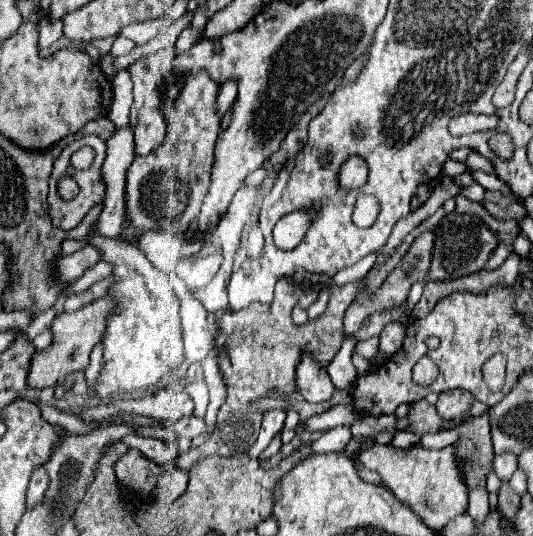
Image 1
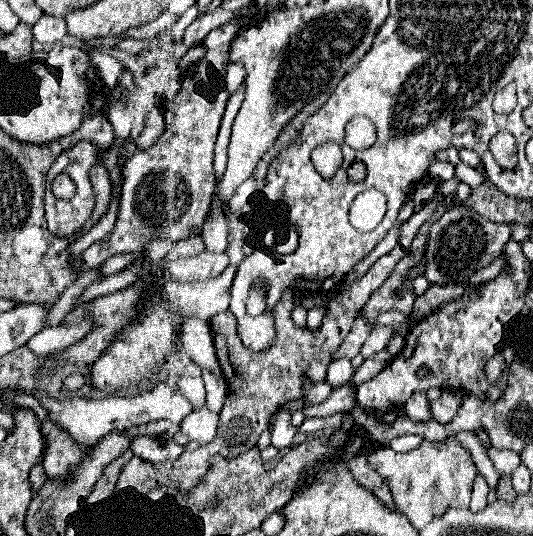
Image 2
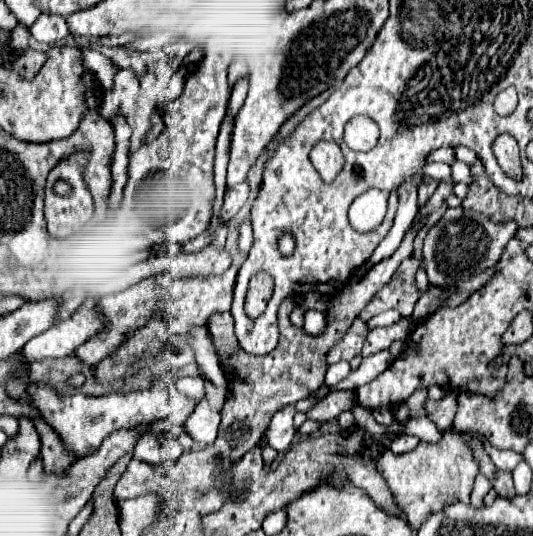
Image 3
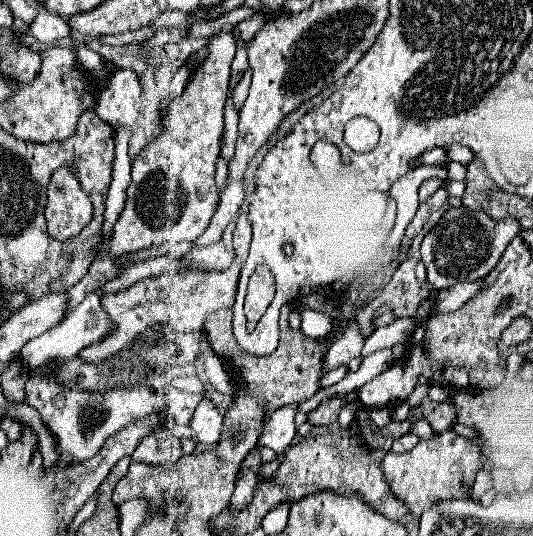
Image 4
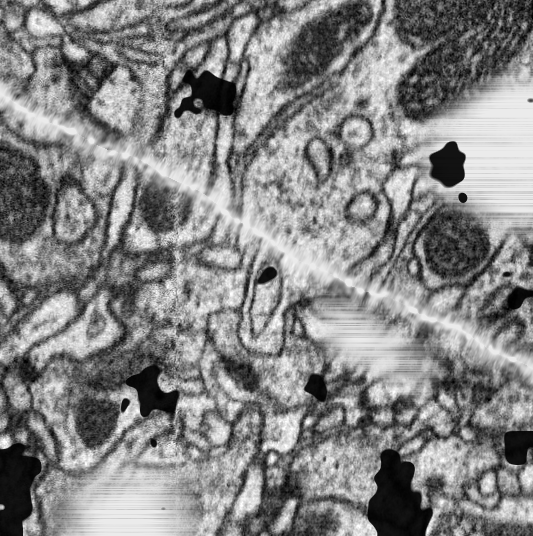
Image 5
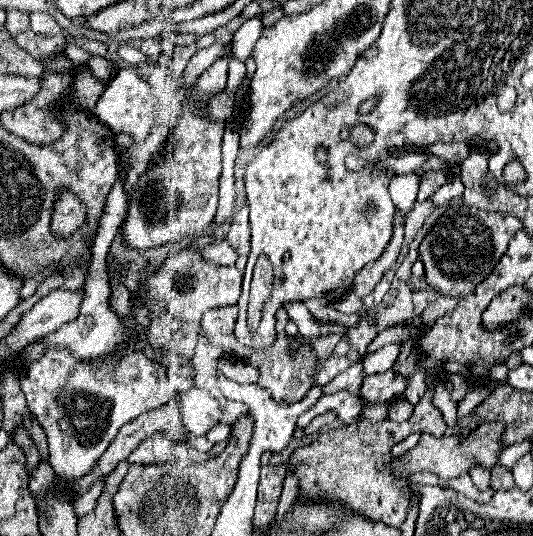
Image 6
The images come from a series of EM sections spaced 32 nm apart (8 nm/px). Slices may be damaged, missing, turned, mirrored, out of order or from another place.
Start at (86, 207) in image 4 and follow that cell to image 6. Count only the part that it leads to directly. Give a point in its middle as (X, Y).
(70, 214)

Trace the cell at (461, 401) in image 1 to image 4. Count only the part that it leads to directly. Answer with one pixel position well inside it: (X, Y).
(440, 417)

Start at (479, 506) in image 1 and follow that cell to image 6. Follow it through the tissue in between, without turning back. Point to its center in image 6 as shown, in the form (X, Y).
(481, 477)

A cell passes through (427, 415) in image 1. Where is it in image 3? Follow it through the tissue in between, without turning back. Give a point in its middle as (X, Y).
(416, 403)

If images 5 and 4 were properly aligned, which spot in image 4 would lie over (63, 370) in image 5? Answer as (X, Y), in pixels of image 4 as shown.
(57, 367)

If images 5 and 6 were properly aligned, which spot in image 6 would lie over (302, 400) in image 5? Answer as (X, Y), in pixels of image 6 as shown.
(296, 397)

